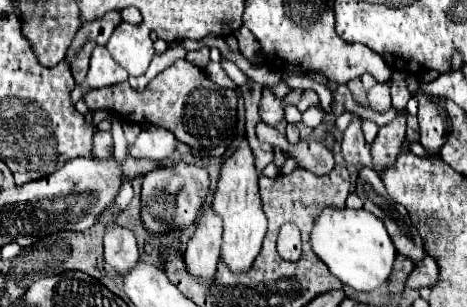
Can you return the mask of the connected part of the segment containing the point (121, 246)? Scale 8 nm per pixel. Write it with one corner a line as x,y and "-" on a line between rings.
112,210
104,212
102,222
110,224
106,236
104,236
104,260
120,274
124,276
134,268
134,262
138,262
138,248
136,248
136,238
130,230
112,226
116,220
116,214

